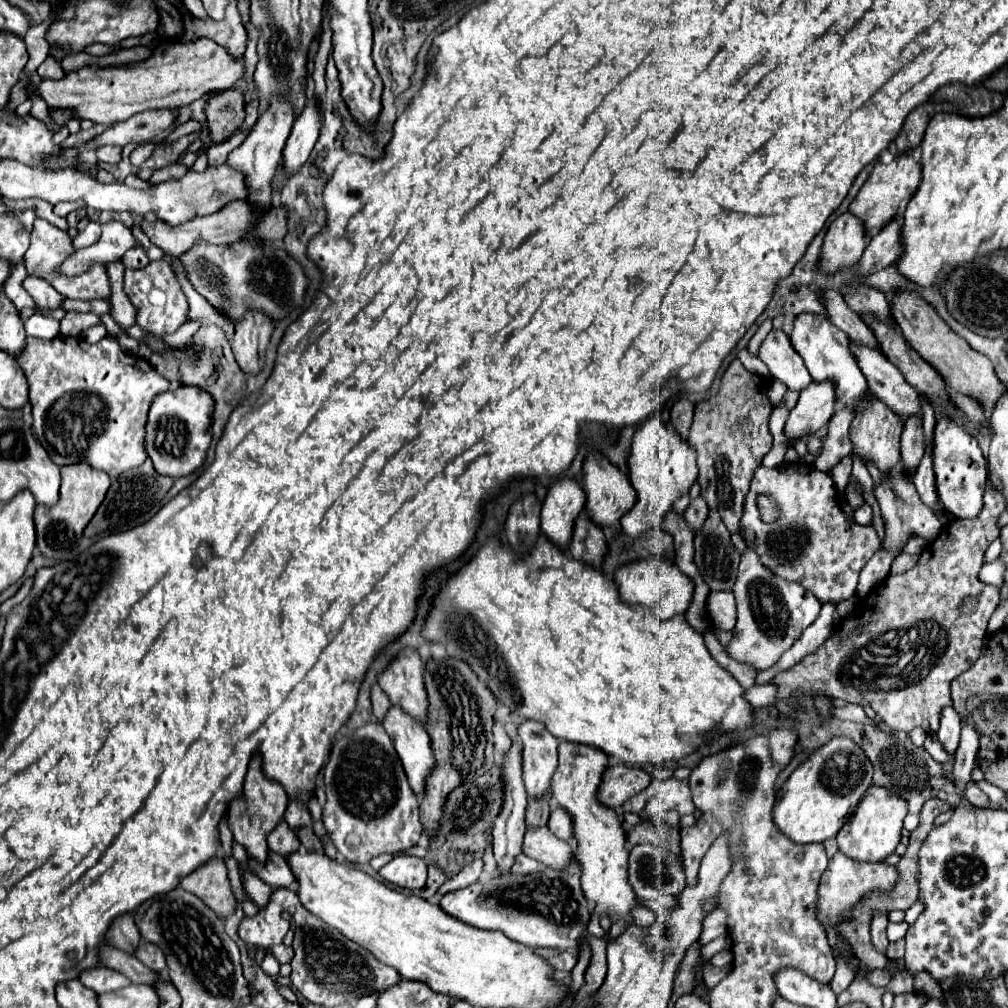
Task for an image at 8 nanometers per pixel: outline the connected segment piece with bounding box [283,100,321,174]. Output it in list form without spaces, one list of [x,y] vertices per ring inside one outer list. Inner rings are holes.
[[[309,100],[309,104],[305,104],[305,112],[301,112],[301,116],[293,122],[293,130],[283,148],[283,170],[287,174],[299,172],[309,160],[309,152],[313,150],[319,136],[319,126],[321,108]]]

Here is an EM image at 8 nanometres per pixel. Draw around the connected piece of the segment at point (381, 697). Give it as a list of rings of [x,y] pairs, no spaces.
[[[373,686],[371,702],[373,702],[373,714],[377,716],[379,722],[383,722],[387,712],[389,712],[389,708],[391,708],[391,702],[389,702],[389,698],[385,696],[385,692],[379,686]]]

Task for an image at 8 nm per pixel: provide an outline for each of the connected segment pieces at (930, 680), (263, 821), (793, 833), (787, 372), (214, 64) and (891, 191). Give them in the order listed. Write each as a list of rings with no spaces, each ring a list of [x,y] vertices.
[[[987,490],[985,506],[977,520],[953,520],[943,526],[941,534],[929,542],[915,568],[903,574],[889,574],[869,596],[855,608],[853,618],[843,624],[809,656],[797,662],[791,670],[777,674],[773,680],[779,686],[779,698],[827,694],[851,704],[871,706],[887,726],[897,730],[913,730],[921,726],[927,734],[935,734],[941,720],[941,710],[953,706],[949,684],[953,678],[969,670],[981,656],[981,638],[987,634],[987,622],[999,604],[999,590],[979,580],[983,554],[989,544],[999,538],[997,518],[1005,510],[1001,492]]]
[[[255,756],[249,764],[249,772],[245,776],[245,786],[243,786],[243,796],[233,800],[233,804],[229,806],[229,828],[233,832],[233,838],[237,844],[241,844],[247,854],[257,860],[259,864],[267,862],[267,836],[279,826],[279,822],[283,820],[283,812],[287,808],[287,794],[285,790],[279,788],[277,782],[271,782],[263,776],[261,772],[261,758]]]
[[[833,738],[799,764],[783,782],[783,792],[773,808],[777,830],[795,844],[825,842],[841,830],[847,816],[865,796],[871,786],[871,776],[873,766],[865,752],[861,752],[861,748],[857,748],[849,738]]]
[[[783,330],[769,332],[769,336],[761,344],[759,358],[767,364],[771,376],[783,382],[789,390],[801,392],[813,382],[803,358],[795,352],[789,336]]]
[[[197,40],[195,44],[167,42],[137,64],[81,68],[79,72],[69,72],[61,80],[43,80],[39,94],[51,108],[75,108],[77,118],[89,118],[95,124],[111,126],[145,110],[187,106],[207,92],[231,88],[243,72],[243,60],[233,60],[233,56],[219,44],[213,44],[213,40]]]
[[[909,152],[909,156],[895,158],[887,166],[877,162],[871,176],[867,178],[867,182],[861,186],[859,194],[851,202],[849,212],[853,212],[853,216],[859,216],[859,220],[865,226],[867,236],[871,232],[879,232],[881,228],[885,228],[897,216],[899,204],[905,204],[905,200],[911,200],[911,196],[915,194],[919,182],[921,182],[921,168],[919,168],[919,162],[915,162],[911,152]]]

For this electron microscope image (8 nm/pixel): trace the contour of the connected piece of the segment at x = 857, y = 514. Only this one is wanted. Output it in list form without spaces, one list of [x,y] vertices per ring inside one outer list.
[[[864,504],[854,511],[854,519],[861,525],[869,525],[873,518],[872,509],[869,505]]]

